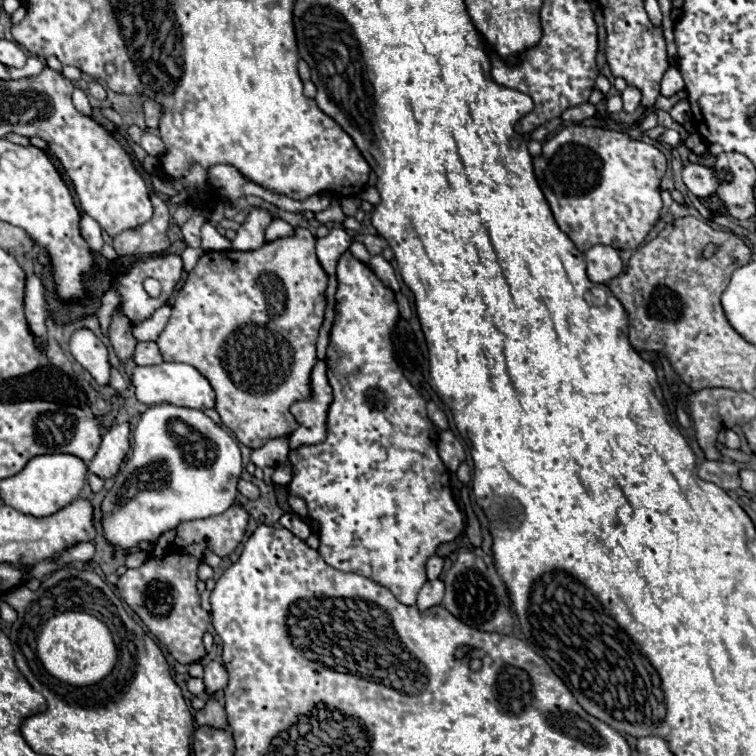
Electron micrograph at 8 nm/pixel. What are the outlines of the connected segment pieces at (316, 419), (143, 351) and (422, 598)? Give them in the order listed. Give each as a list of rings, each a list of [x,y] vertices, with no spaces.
[[[317,361],[311,371],[311,395],[305,401],[297,401],[290,407],[299,427],[291,433],[289,447],[297,449],[301,445],[313,445],[325,439],[325,417],[331,403],[331,387],[325,375],[325,361]]]
[[[149,341],[149,343],[137,343],[133,361],[135,361],[139,367],[151,367],[151,365],[163,363],[163,357],[161,357],[161,353],[159,353],[157,343]]]
[[[433,579],[433,581],[427,581],[421,591],[419,591],[419,597],[417,597],[417,607],[421,611],[429,609],[429,607],[435,607],[435,605],[441,605],[441,599],[443,599],[443,591],[445,591],[445,585],[441,579]]]

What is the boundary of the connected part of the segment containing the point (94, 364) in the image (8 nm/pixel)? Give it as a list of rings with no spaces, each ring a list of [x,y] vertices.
[[[89,329],[75,331],[71,337],[71,353],[77,359],[77,363],[91,373],[97,385],[101,387],[109,385],[111,377],[109,351],[95,333],[91,333]]]

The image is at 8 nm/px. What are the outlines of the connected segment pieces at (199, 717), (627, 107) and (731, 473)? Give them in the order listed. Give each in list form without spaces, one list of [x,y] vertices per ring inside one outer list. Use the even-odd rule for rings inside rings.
[[[209,697],[205,707],[195,713],[195,721],[197,721],[197,725],[229,729],[227,727],[227,713],[225,713],[225,709],[219,705],[219,701],[215,697]]]
[[[627,87],[623,93],[621,93],[621,99],[623,99],[623,111],[631,113],[639,107],[639,101],[641,101],[641,93],[635,89],[635,87]]]
[[[703,461],[699,467],[699,477],[703,481],[711,481],[721,489],[737,489],[739,487],[739,465],[729,461]]]

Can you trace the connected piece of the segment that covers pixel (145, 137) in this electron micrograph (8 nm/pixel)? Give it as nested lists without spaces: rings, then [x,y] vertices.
[[[131,125],[131,127],[129,127],[129,137],[131,137],[133,141],[141,143],[141,147],[143,147],[149,155],[153,155],[153,157],[161,157],[163,151],[165,151],[165,143],[161,141],[159,135],[155,135],[155,133],[151,133],[151,131],[141,131],[137,125]]]

